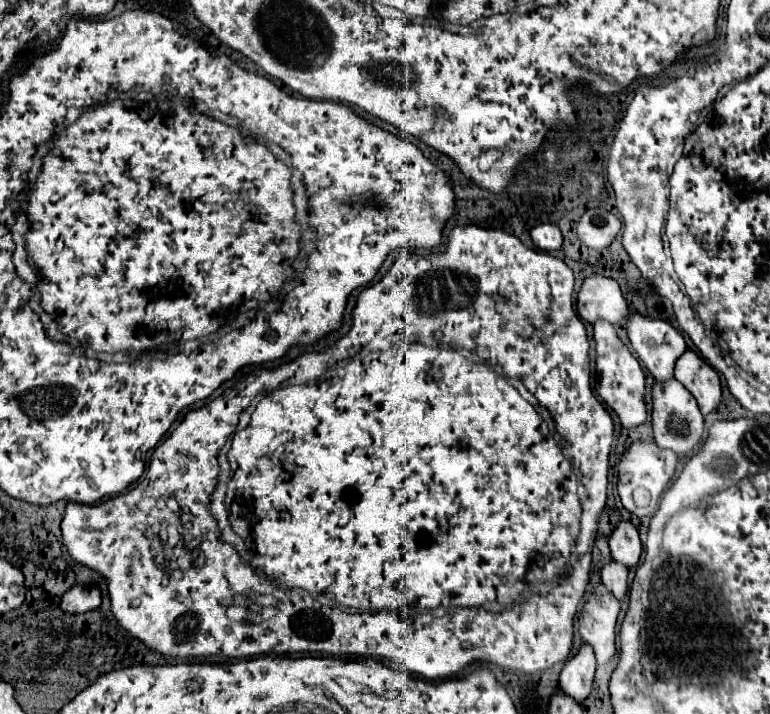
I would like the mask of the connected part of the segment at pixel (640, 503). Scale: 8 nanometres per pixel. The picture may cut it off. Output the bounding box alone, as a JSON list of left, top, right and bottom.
[618,440,678,518]

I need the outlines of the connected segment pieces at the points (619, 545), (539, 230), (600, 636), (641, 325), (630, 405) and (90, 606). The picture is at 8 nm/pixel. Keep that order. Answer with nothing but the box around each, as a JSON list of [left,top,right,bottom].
[[610,520,642,566],[530,224,562,252],[580,584,620,664],[626,314,686,380],[594,320,648,428],[60,584,100,614]]

